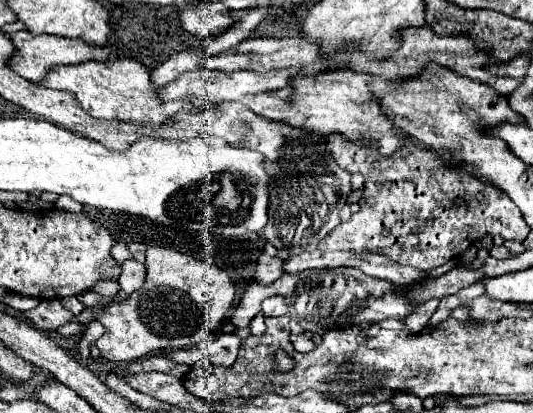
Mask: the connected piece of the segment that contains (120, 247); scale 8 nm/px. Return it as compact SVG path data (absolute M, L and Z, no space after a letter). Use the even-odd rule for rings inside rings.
M125 241L117 242L111 248L111 255L119 264L123 264L124 261L132 258Z

